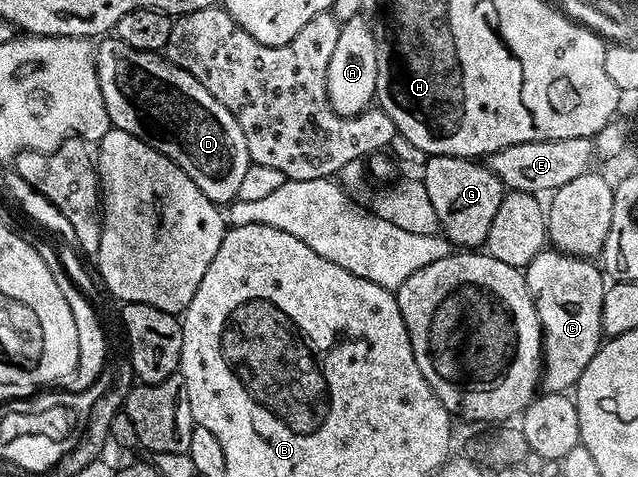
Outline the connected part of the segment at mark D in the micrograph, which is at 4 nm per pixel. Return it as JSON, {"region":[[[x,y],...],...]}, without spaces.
{"region":[[[107,37],[103,44],[93,51],[95,56],[95,72],[97,81],[101,85],[101,97],[105,101],[105,109],[111,118],[111,126],[116,131],[124,131],[141,141],[145,141],[153,149],[157,149],[165,157],[169,157],[180,167],[186,175],[213,201],[216,205],[230,205],[239,198],[241,181],[245,177],[245,169],[251,167],[249,145],[245,141],[245,133],[241,133],[241,125],[185,69],[173,65],[162,54],[153,51],[138,51],[131,48],[116,37]]]}

